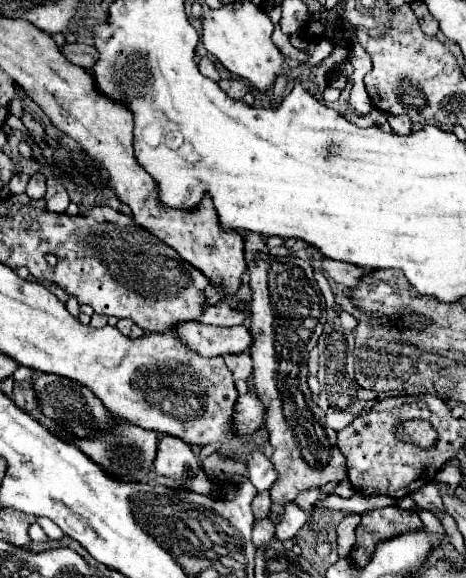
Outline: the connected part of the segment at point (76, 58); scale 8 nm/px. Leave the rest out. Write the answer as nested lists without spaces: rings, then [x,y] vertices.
[[[65,43],[59,47],[59,51],[75,65],[83,67],[85,71],[91,71],[93,63],[97,61],[97,49],[93,45],[83,45],[83,43]]]

